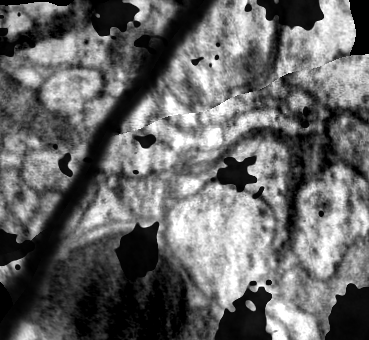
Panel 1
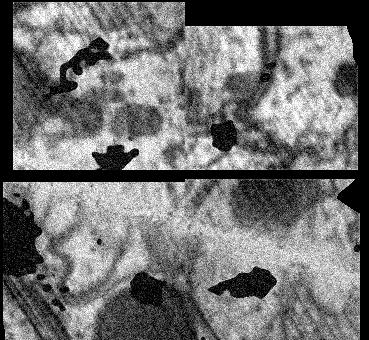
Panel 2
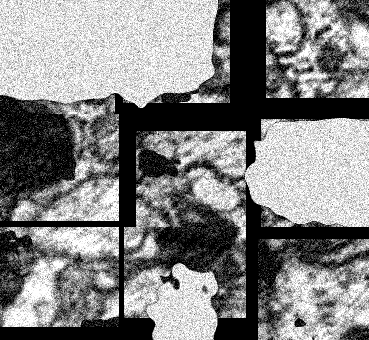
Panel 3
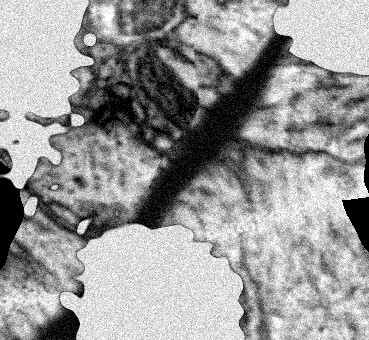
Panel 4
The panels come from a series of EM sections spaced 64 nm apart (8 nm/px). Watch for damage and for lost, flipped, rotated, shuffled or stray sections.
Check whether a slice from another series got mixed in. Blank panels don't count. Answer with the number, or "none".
4

